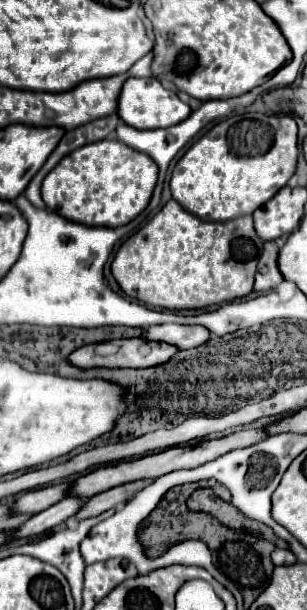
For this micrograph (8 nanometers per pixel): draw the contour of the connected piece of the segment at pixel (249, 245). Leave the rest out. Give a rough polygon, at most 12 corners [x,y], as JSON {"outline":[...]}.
{"outline":[[171,199],[119,247],[129,297],[171,311],[253,291],[251,215]]}

